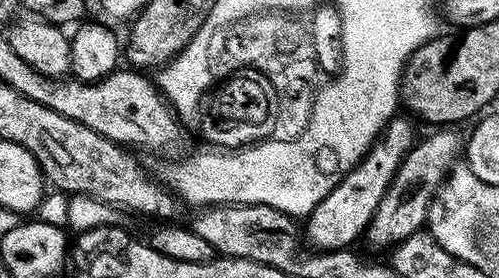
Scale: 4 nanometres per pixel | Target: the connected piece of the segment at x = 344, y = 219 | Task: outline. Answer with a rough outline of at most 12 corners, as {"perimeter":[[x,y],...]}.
{"perimeter":[[387,122],[361,162],[305,219],[319,250],[363,237],[415,123]]}

